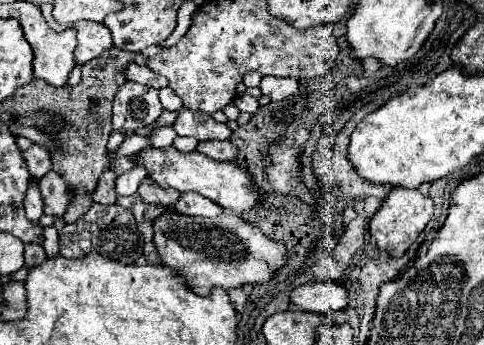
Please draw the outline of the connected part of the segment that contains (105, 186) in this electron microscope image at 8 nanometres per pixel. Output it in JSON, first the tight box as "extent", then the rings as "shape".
{"extent":[92,170,116,204],"shape":[[[106,170],[98,184],[96,184],[96,190],[92,194],[92,200],[98,202],[98,204],[114,204],[116,202],[116,192],[114,192],[114,178],[116,174],[112,170]]]}

